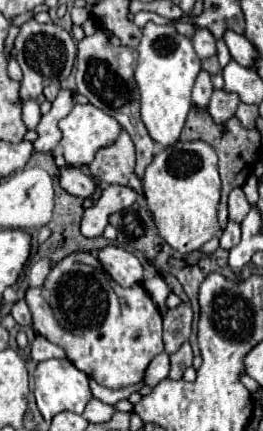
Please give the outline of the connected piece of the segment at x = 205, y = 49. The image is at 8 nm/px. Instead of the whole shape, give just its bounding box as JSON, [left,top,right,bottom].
[192,29,216,59]

